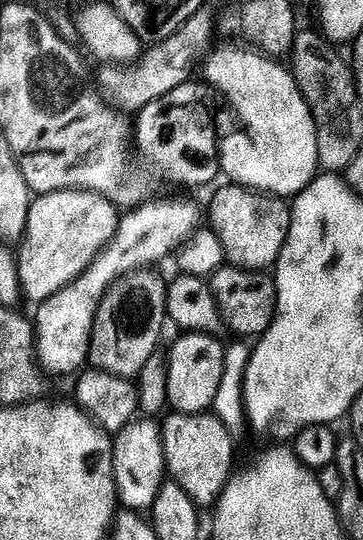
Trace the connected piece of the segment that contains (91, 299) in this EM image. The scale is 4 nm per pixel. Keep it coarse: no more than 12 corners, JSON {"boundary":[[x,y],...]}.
{"boundary":[[104,260],[39,303],[42,362],[87,365],[108,292]]}

